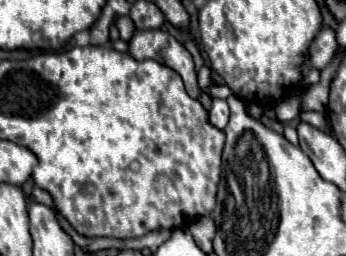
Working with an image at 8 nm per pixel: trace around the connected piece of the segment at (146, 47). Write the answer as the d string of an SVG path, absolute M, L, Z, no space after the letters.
M137 30L129 40L129 54L135 60L157 60L173 68L185 82L189 96L199 98L201 90L197 84L197 72L189 50L163 30Z

